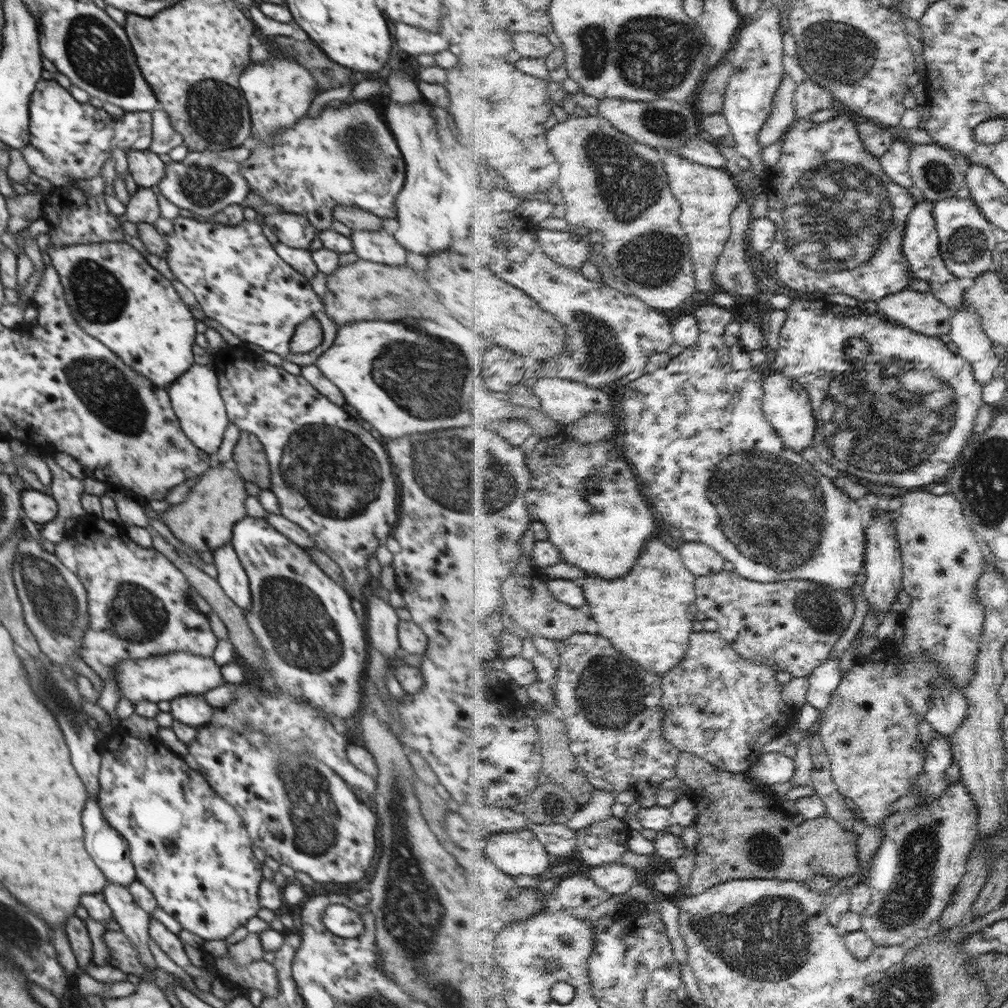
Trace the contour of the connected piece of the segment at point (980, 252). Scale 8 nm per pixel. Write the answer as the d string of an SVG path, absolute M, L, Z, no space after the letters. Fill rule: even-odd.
M950 197L934 201L934 218L940 236L941 255L946 268L957 278L973 278L984 274L993 263L993 250L996 248L996 236L993 225L982 215L977 204L971 198Z

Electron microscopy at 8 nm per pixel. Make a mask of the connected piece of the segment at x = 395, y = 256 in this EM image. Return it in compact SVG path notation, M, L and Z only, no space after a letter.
M384 229L352 231L350 240L354 252L364 260L388 266L402 266L406 262L406 250L398 244L394 235Z

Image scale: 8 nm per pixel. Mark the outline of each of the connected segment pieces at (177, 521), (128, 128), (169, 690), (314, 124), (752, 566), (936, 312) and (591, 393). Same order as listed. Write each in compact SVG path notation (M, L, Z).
M223 464L210 466L206 473L192 488L192 494L182 503L174 504L163 512L162 522L168 525L172 533L186 545L201 552L214 552L217 548L230 543L232 528L238 520L247 516L244 500L249 494L246 491L244 478L238 476L238 470L226 468Z
M54 79L40 80L30 98L29 105L29 134L32 141L21 151L30 170L43 178L49 187L66 187L77 180L91 179L100 174L102 164L113 158L112 149L126 151L148 150L152 141L152 118L151 112L124 112L117 118L105 108L96 108L92 104L80 104Z
M176 651L140 660L122 660L114 670L114 681L121 686L124 698L136 702L159 703L172 701L185 695L204 695L222 684L221 666L212 657L196 655L188 651Z
M348 102L339 104L338 108L325 106L316 118L305 115L296 126L280 127L278 133L272 147L254 144L249 158L240 163L240 173L249 190L262 195L266 204L278 205L283 212L304 216L320 231L331 229L332 210L338 205L358 207L382 219L398 218L395 202L406 180L406 162L390 128L368 102Z
M707 301L698 307L695 317L700 321L702 329L700 342L674 357L667 368L660 368L654 372L648 370L645 375L630 382L624 394L625 419L621 428L625 431L625 447L629 462L633 465L637 476L642 478L649 502L656 509L659 518L672 526L681 528L685 542L705 542L712 548L716 548L717 552L731 561L737 568L736 570L748 579L766 584L778 581L810 580L837 590L852 591L852 588L857 585L858 576L867 568L867 555L869 554L867 514L849 492L842 490L836 484L835 479L820 472L810 460L806 460L803 452L796 452L794 448L790 448L790 445L785 444L780 432L766 416L764 408L768 369L756 367L748 371L738 371L738 368L734 368L732 346L728 346L726 330L734 320L738 320L738 314L734 314L734 310L728 310L728 308Z
M908 288L888 296L878 305L881 313L895 323L926 336L937 336L946 342L949 340L953 309L932 291L920 292Z
M541 378L533 387L536 394L542 399L542 410L559 424L570 424L582 420L586 414L601 408L604 411L612 412L612 396L600 388L592 388L584 382L570 378Z

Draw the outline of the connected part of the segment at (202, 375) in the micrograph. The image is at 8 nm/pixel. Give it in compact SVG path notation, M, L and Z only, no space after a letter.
M194 364L192 368L188 369L167 387L167 393L181 429L188 439L192 441L192 444L209 455L218 452L218 447L222 445L224 431L226 431L229 420L220 394L215 366Z

